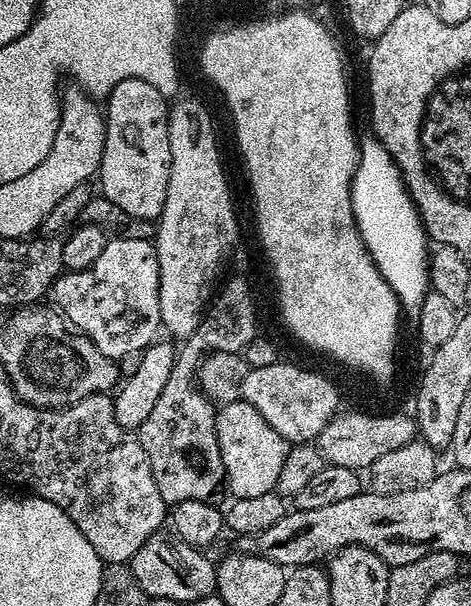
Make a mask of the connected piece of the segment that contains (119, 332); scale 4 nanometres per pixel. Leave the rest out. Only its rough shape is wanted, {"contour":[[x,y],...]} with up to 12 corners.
{"contour":[[147,237],[108,238],[72,324],[105,357],[156,342],[159,258]]}

